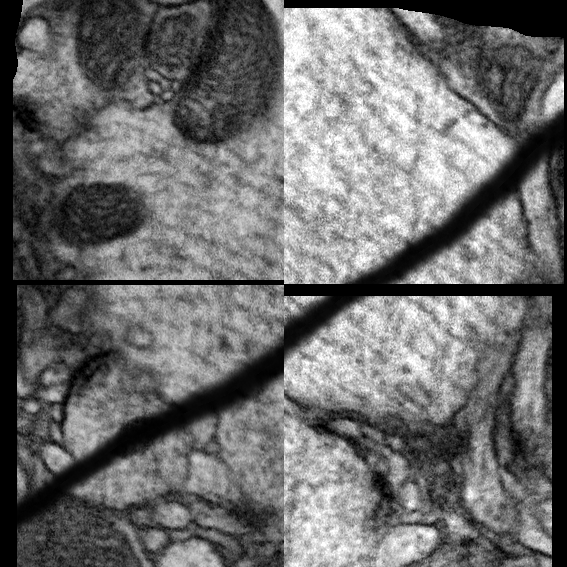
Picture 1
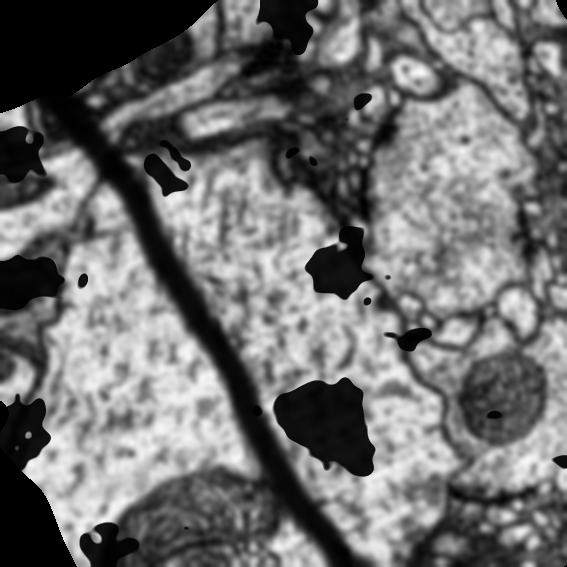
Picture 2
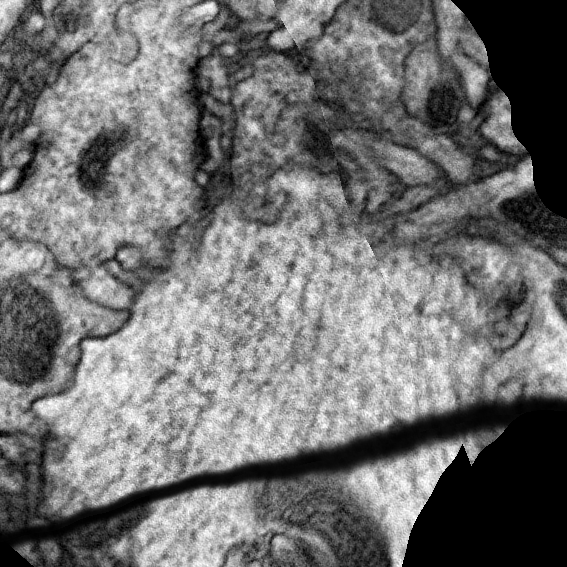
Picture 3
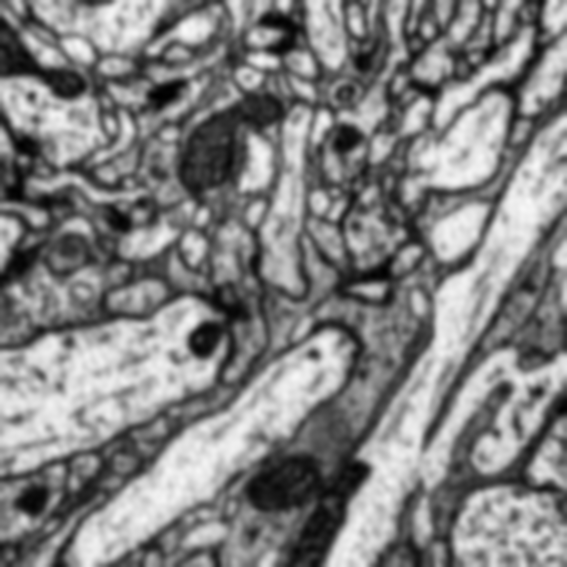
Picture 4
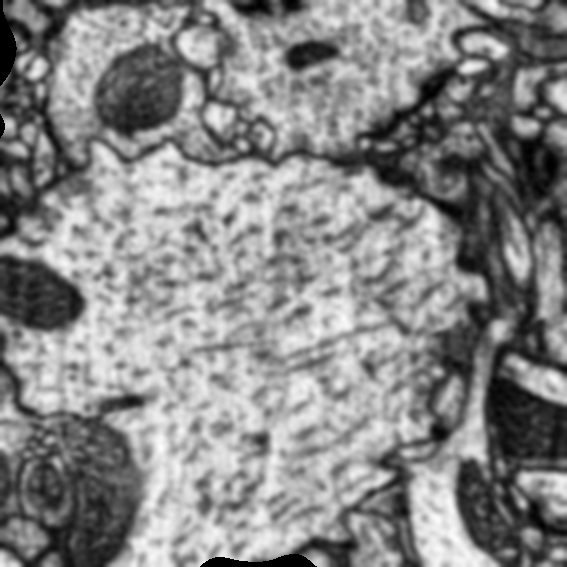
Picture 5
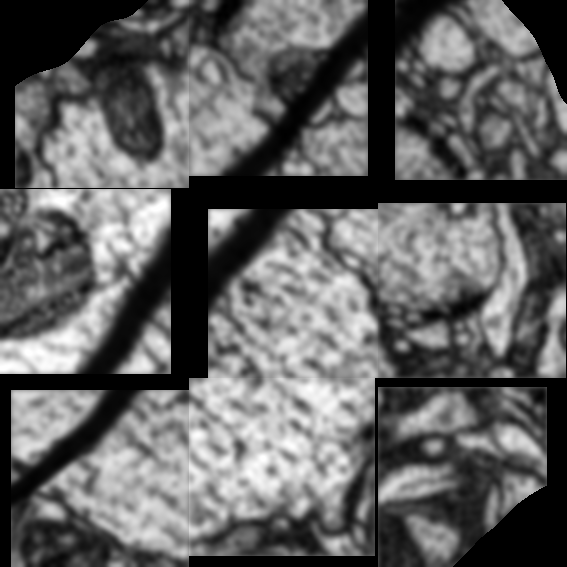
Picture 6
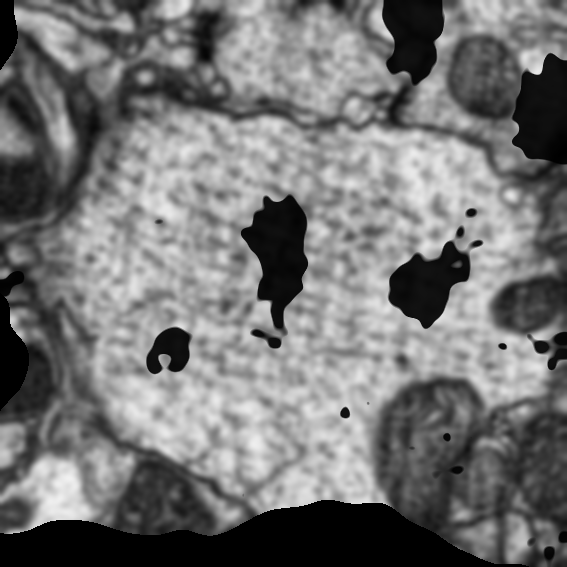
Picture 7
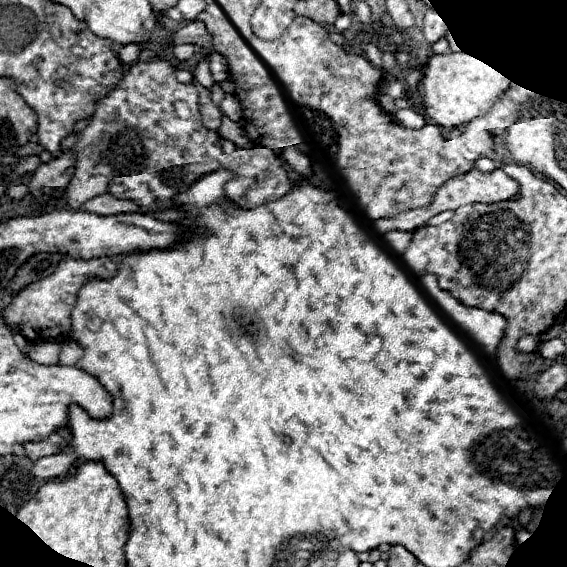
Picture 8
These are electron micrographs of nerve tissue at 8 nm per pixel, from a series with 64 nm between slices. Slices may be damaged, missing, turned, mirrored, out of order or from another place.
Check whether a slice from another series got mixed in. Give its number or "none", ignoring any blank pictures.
4

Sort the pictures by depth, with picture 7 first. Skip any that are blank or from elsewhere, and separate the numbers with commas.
7, 6, 1, 2, 5, 3, 8

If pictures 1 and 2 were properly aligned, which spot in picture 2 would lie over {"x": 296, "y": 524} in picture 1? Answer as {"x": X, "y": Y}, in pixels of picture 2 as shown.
{"x": 468, "y": 182}

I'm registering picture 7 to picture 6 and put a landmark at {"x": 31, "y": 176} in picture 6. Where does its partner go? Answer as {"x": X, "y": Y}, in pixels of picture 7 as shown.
{"x": 530, "y": 422}

